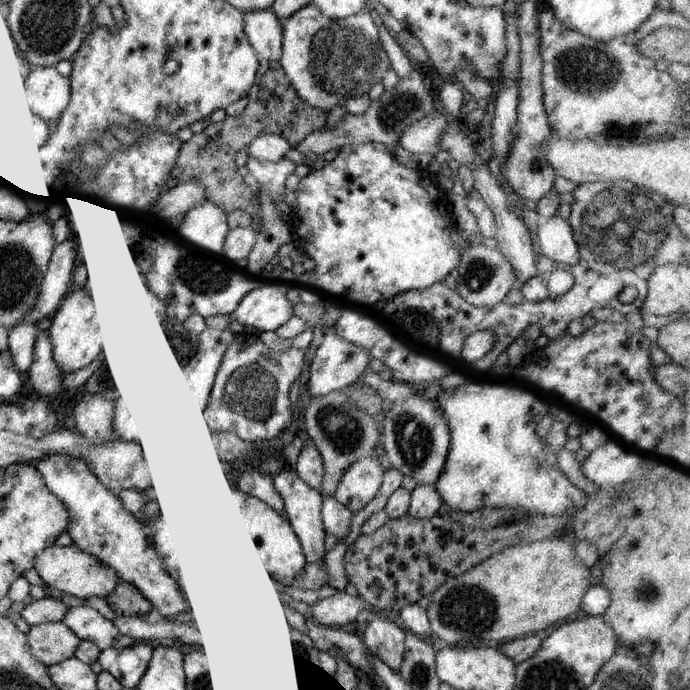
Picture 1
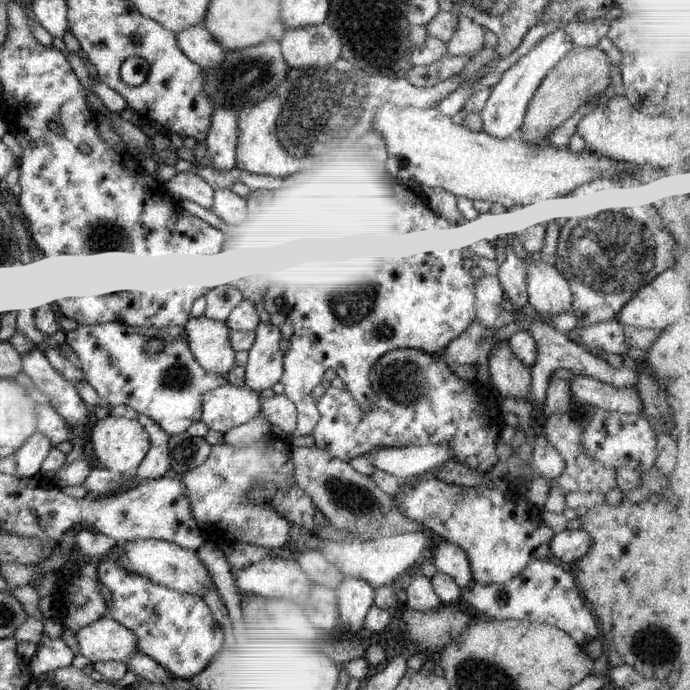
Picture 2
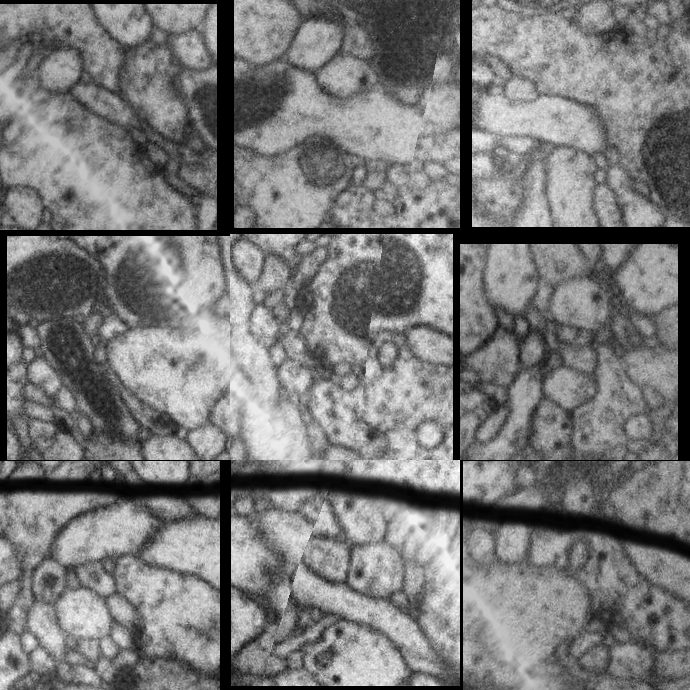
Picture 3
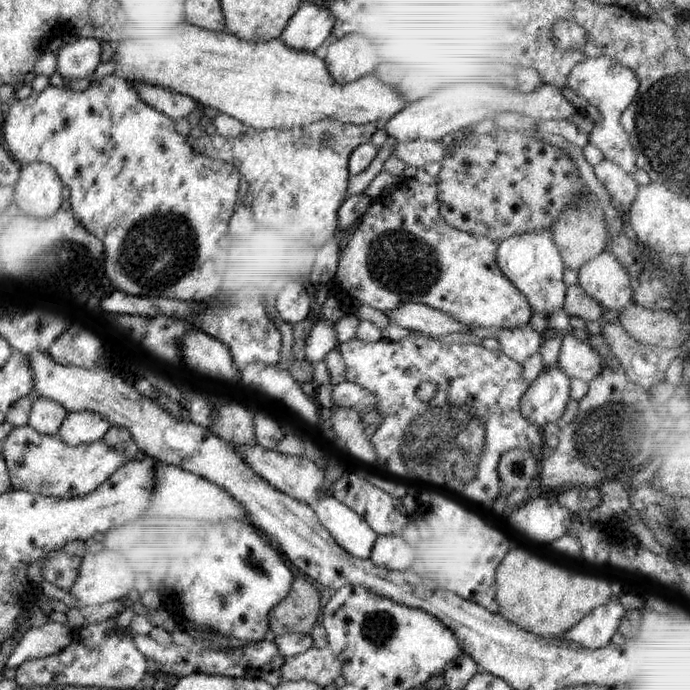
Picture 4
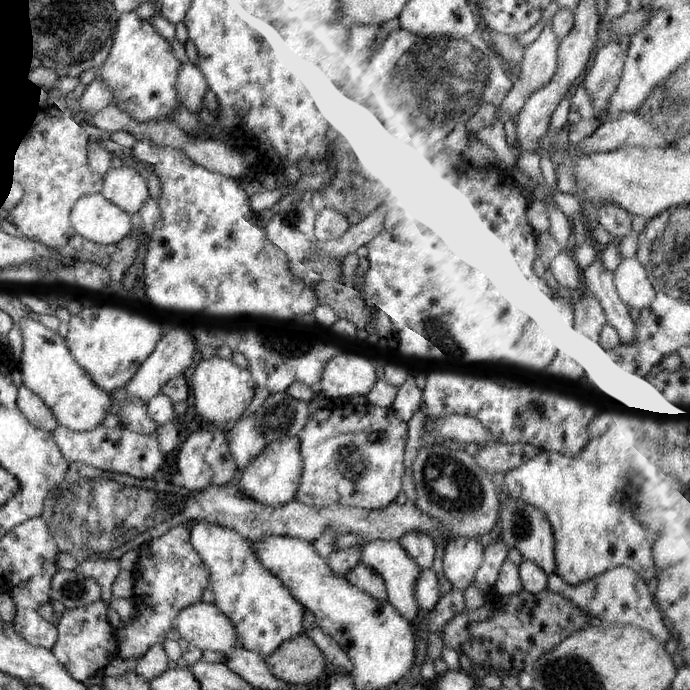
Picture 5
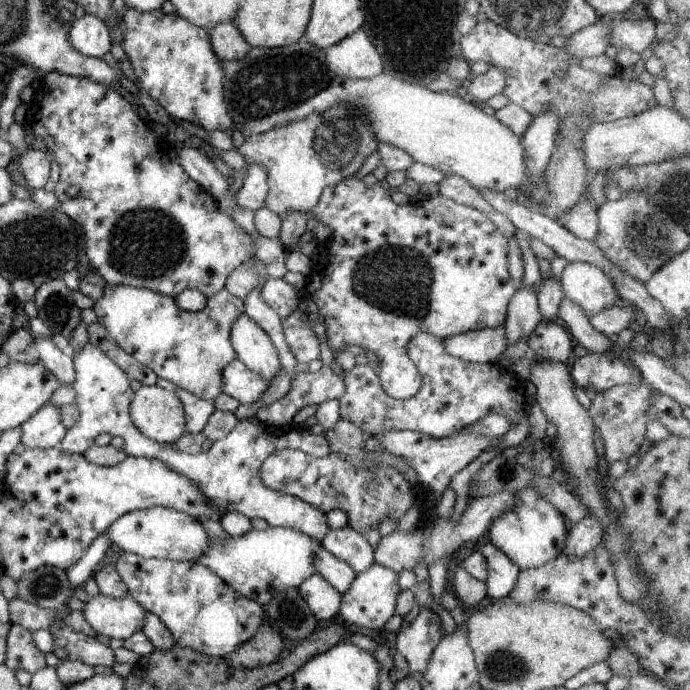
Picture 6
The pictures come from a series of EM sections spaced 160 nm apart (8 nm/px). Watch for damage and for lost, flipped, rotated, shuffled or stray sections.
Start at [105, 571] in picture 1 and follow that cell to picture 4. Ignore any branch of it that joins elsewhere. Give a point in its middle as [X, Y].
[106, 576]

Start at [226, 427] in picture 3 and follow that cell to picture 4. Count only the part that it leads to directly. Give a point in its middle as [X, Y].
[207, 359]

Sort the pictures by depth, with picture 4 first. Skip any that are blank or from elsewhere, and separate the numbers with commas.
4, 3, 6, 2, 5, 1

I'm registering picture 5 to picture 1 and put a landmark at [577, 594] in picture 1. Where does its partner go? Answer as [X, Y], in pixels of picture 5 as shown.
[677, 669]

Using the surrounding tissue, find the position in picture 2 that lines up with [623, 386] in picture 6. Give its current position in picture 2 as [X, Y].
[591, 405]

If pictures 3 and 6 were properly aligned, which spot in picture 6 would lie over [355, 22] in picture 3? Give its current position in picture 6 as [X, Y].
[361, 12]

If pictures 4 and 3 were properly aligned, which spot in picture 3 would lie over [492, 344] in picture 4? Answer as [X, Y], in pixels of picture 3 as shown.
[464, 377]

